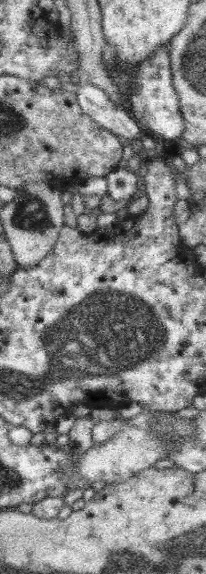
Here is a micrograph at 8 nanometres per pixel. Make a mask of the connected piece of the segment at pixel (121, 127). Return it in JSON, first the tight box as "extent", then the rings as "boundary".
{"extent":[75,83,140,143],"boundary":[[[89,83],[78,85],[75,99],[86,116],[121,140],[131,143],[135,139],[139,139],[140,127],[137,122],[128,116],[120,104],[108,100],[103,90],[95,88]]]}

